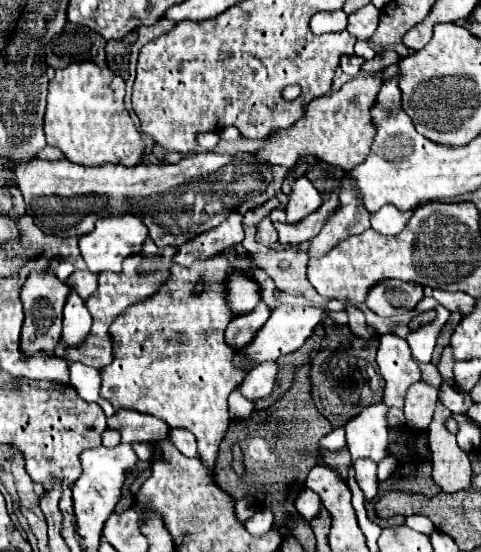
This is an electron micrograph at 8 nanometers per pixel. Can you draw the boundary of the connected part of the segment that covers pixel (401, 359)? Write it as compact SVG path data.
M381 335L381 343L377 349L377 365L385 379L383 401L389 407L403 409L407 387L421 381L419 365L411 357L407 341L397 335Z

